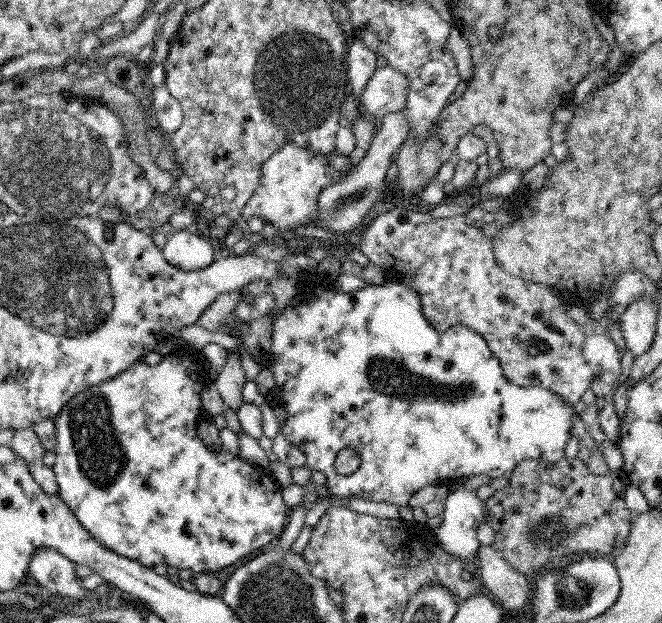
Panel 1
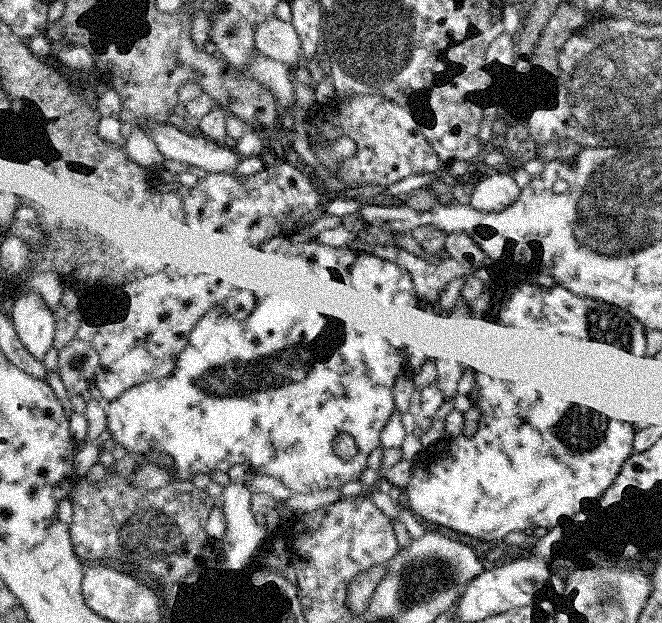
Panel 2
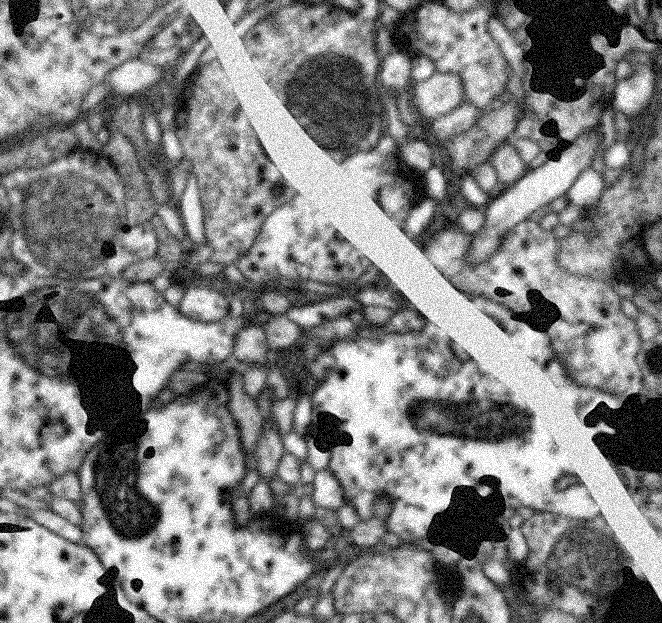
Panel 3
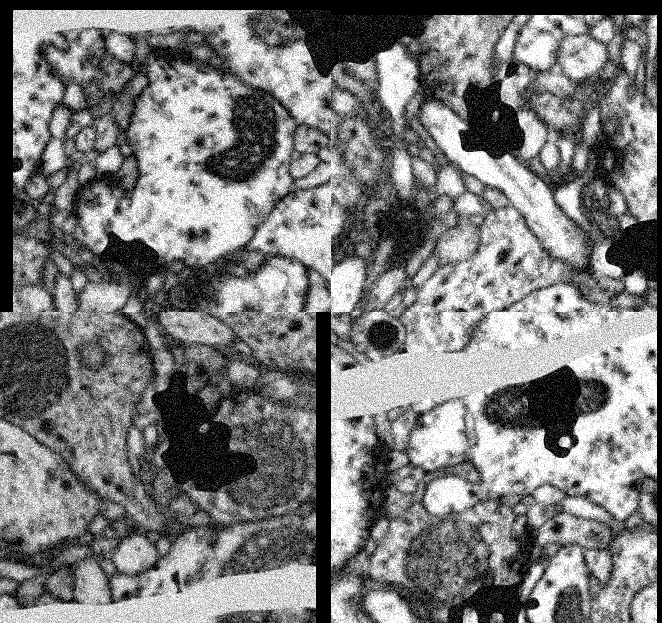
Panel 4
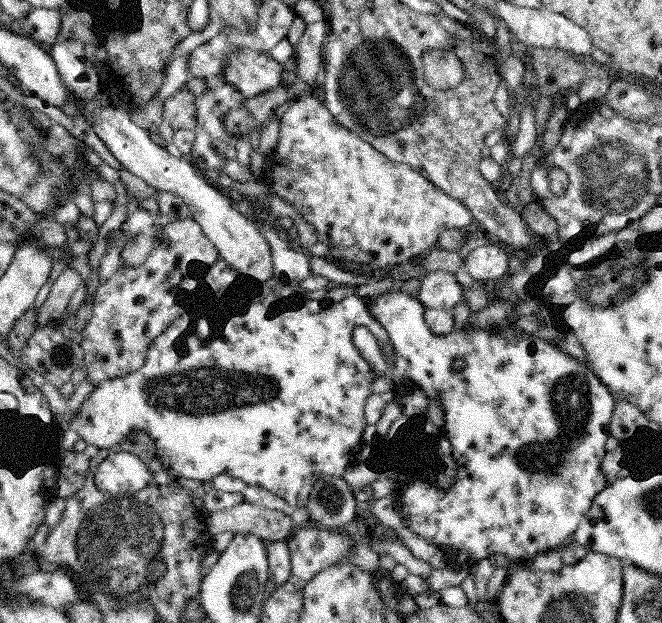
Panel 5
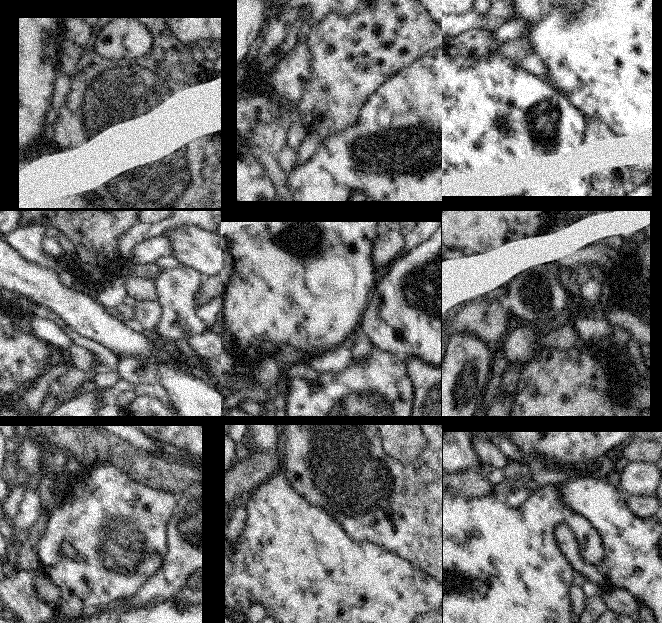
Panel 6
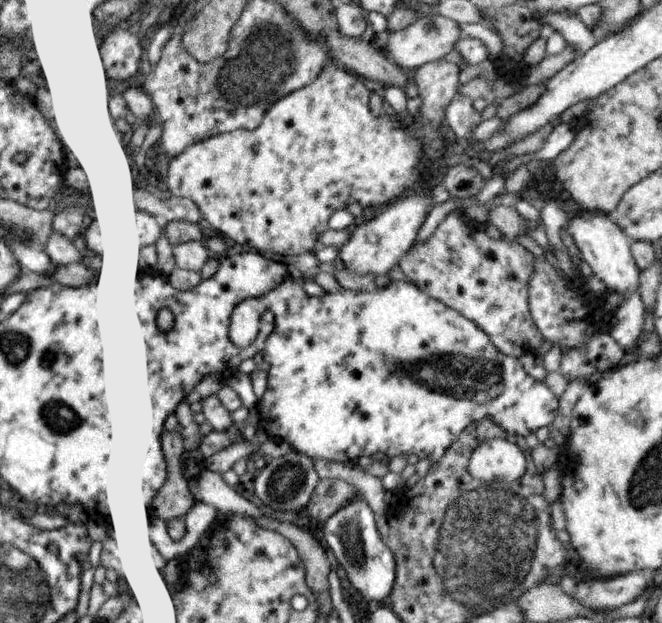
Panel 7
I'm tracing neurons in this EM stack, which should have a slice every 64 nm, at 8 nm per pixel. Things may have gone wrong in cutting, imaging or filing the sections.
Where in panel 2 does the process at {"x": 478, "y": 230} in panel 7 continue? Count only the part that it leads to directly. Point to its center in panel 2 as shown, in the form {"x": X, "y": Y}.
{"x": 230, "y": 217}

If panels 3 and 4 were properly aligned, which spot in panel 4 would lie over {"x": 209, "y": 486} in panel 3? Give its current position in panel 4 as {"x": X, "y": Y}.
{"x": 161, "y": 143}

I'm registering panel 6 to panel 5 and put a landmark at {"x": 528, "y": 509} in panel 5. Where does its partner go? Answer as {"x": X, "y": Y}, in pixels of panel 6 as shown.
{"x": 307, "y": 302}

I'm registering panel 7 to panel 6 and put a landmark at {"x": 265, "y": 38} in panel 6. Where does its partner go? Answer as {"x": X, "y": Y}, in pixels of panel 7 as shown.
{"x": 580, "y": 271}

